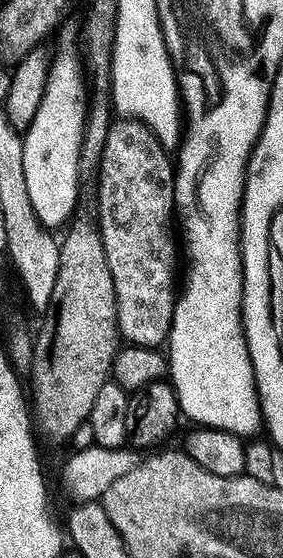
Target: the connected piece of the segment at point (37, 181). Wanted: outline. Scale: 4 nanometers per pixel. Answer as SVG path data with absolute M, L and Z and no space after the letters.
M64 49L51 58L48 69L48 82L42 95L41 105L34 115L32 124L23 134L24 150L22 151L22 172L26 175L26 195L30 195L30 207L34 207L34 215L49 230L69 224L72 211L78 204L80 175L79 149L82 147L84 121L88 113L89 90L86 88L86 77L82 72L82 61L72 49Z

